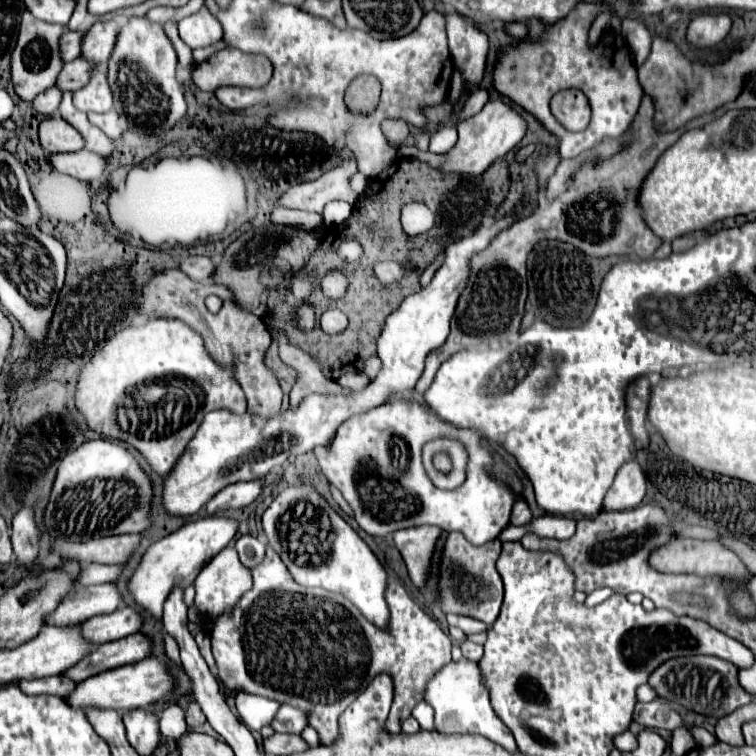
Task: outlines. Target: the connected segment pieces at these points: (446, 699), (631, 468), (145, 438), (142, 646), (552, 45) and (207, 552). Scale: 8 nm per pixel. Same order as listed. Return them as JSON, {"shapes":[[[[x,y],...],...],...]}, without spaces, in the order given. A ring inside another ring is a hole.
{"shapes":[[[[465,657],[461,661],[451,661],[443,669],[439,669],[433,675],[433,679],[425,685],[425,697],[423,697],[435,709],[435,729],[443,735],[451,735],[451,733],[483,735],[489,741],[509,749],[511,753],[517,753],[519,751],[517,743],[509,733],[509,729],[505,729],[505,723],[493,711],[489,691],[483,681],[485,679],[479,665]]],[[[637,461],[625,463],[615,477],[615,485],[605,497],[605,509],[630,509],[638,506],[646,494],[647,475]]],[[[167,317],[147,321],[139,327],[127,327],[111,337],[107,345],[81,369],[75,405],[85,415],[91,429],[129,443],[161,475],[169,475],[173,471],[197,433],[205,413],[215,409],[233,409],[235,413],[243,413],[247,407],[243,389],[235,379],[235,371],[231,367],[225,369],[225,365],[209,355],[203,337],[191,325]]],[[[135,633],[125,639],[99,645],[89,657],[85,657],[85,661],[81,661],[81,665],[75,665],[73,669],[69,669],[67,677],[71,677],[73,681],[85,681],[103,671],[137,663],[149,657],[151,651],[153,651],[151,639],[141,633]]],[[[581,5],[581,9],[577,9],[577,13],[573,13],[573,17],[561,21],[561,25],[551,25],[549,29],[545,29],[545,25],[537,25],[537,21],[531,21],[531,39],[527,39],[519,47],[509,47],[501,55],[501,59],[497,61],[497,67],[495,67],[495,89],[501,95],[513,99],[525,111],[533,113],[551,133],[555,133],[561,139],[559,153],[563,159],[575,159],[581,153],[595,149],[603,139],[621,137],[625,133],[625,129],[631,125],[631,121],[639,109],[639,101],[641,101],[641,85],[637,81],[637,71],[635,71],[635,65],[629,57],[629,51],[625,53],[625,49],[623,49],[621,37],[615,33],[607,33],[599,41],[597,49],[589,49],[589,45],[587,45],[587,31],[595,19],[597,9],[599,9],[599,5],[593,5],[593,7]],[[571,87],[581,89],[591,105],[591,123],[581,133],[567,131],[559,121],[555,121],[551,117],[551,109],[549,109],[549,99],[555,93],[559,93],[563,89],[571,89]]],[[[209,515],[197,521],[185,523],[181,529],[175,533],[163,537],[161,541],[153,543],[147,553],[143,555],[137,571],[133,573],[129,581],[129,589],[135,595],[135,601],[149,609],[155,617],[161,617],[163,611],[163,601],[169,595],[169,591],[179,585],[187,587],[195,581],[199,571],[221,551],[229,545],[229,541],[237,535],[239,521],[233,517],[225,515]]]]}

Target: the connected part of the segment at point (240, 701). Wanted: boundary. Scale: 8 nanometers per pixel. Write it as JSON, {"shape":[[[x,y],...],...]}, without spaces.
{"shape":[[[237,693],[235,705],[239,711],[241,721],[251,729],[251,731],[261,731],[263,727],[271,725],[279,711],[279,703],[261,695],[251,695],[251,693]]]}

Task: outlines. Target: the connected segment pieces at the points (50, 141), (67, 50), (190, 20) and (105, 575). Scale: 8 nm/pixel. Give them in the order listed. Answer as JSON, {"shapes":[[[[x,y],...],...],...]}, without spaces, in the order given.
{"shapes":[[[[53,115],[39,125],[39,139],[47,153],[71,153],[85,147],[83,135],[61,115]]],[[[65,31],[65,37],[61,39],[61,53],[65,61],[73,61],[75,57],[81,55],[81,45],[83,45],[83,31]]],[[[205,3],[197,13],[185,17],[183,21],[179,21],[177,27],[179,27],[181,39],[193,49],[209,47],[211,43],[223,39],[223,27],[217,21],[217,17],[211,15],[211,11],[207,9]]],[[[91,563],[85,565],[83,571],[79,573],[77,581],[81,585],[91,585],[91,583],[113,583],[121,577],[125,565],[99,565],[99,563]]]]}

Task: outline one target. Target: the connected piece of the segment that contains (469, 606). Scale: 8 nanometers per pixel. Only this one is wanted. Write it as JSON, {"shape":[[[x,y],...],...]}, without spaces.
{"shape":[[[449,533],[445,541],[445,551],[441,559],[441,607],[445,613],[467,615],[483,621],[485,625],[493,625],[501,601],[503,601],[503,581],[495,569],[495,561],[501,553],[501,541],[489,541],[481,547],[471,545],[463,533]]]}

